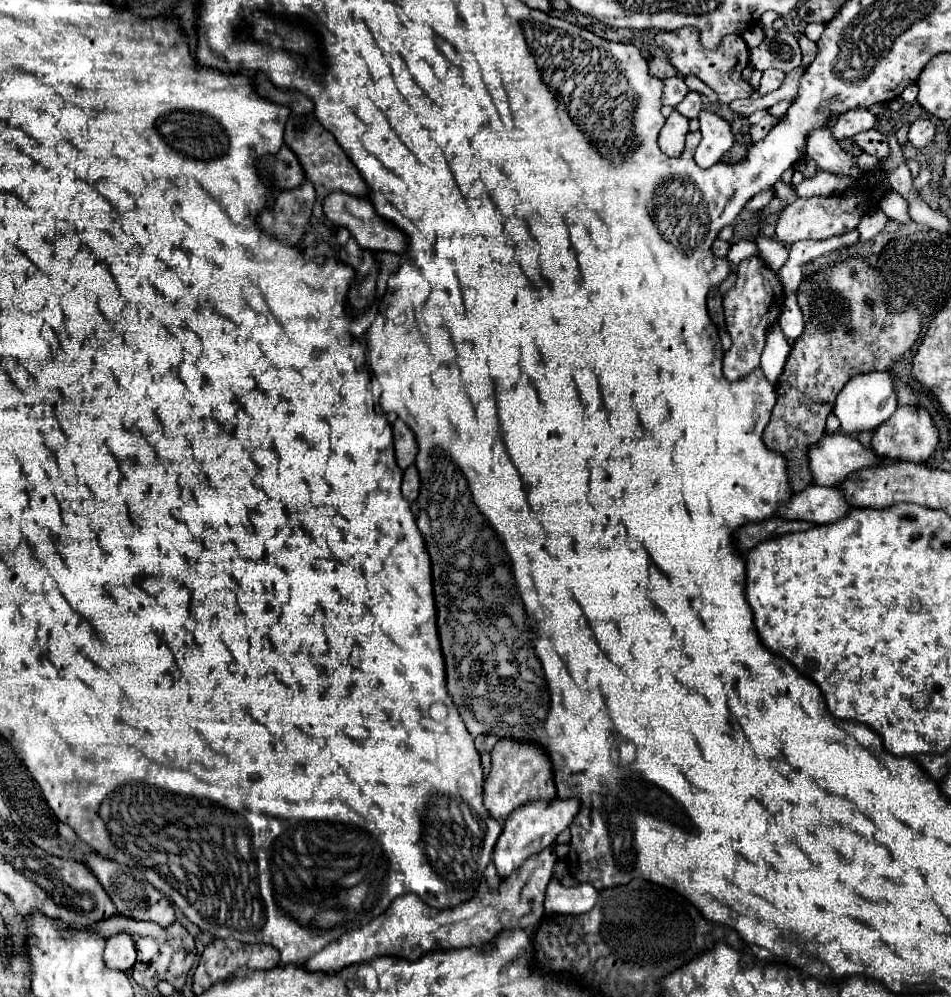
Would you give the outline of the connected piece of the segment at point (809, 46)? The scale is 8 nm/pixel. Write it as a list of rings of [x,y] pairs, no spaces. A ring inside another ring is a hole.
[[[803,33],[799,35],[799,45],[801,45],[801,51],[803,51],[803,61],[801,61],[801,67],[809,67],[809,63],[815,59],[817,55],[817,45],[813,41],[809,41]]]

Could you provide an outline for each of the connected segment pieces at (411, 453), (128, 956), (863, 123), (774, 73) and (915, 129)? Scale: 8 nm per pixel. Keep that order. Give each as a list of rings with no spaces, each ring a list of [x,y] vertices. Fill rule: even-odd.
[[[403,421],[393,423],[393,437],[395,437],[395,455],[397,455],[397,465],[401,469],[407,469],[415,457],[417,457],[417,439],[415,433],[403,425]]]
[[[115,933],[115,935],[107,937],[105,963],[111,969],[131,971],[135,961],[137,961],[137,949],[135,949],[135,941],[131,939],[129,933]]]
[[[855,109],[839,115],[835,125],[831,127],[831,135],[835,141],[849,139],[861,131],[869,131],[875,125],[875,115],[869,113],[869,109]]]
[[[767,69],[767,71],[763,73],[763,77],[761,77],[761,85],[759,85],[759,89],[757,89],[757,97],[763,97],[763,95],[767,95],[767,93],[777,91],[777,89],[781,87],[783,79],[785,79],[785,73],[781,73],[781,71],[777,71],[777,69]]]
[[[917,119],[915,123],[911,123],[909,129],[909,143],[915,147],[925,147],[933,141],[935,137],[935,123],[929,119]]]

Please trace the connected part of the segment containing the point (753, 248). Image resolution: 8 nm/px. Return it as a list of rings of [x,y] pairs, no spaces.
[[[739,241],[739,243],[733,243],[727,259],[731,263],[741,263],[743,259],[749,259],[749,257],[759,257],[759,247],[753,243],[753,241]]]

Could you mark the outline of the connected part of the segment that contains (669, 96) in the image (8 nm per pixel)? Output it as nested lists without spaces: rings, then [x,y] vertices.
[[[671,77],[671,79],[665,79],[663,81],[665,89],[663,89],[663,105],[671,105],[671,107],[677,107],[679,101],[685,99],[685,95],[689,93],[687,85],[683,83],[681,77]]]

